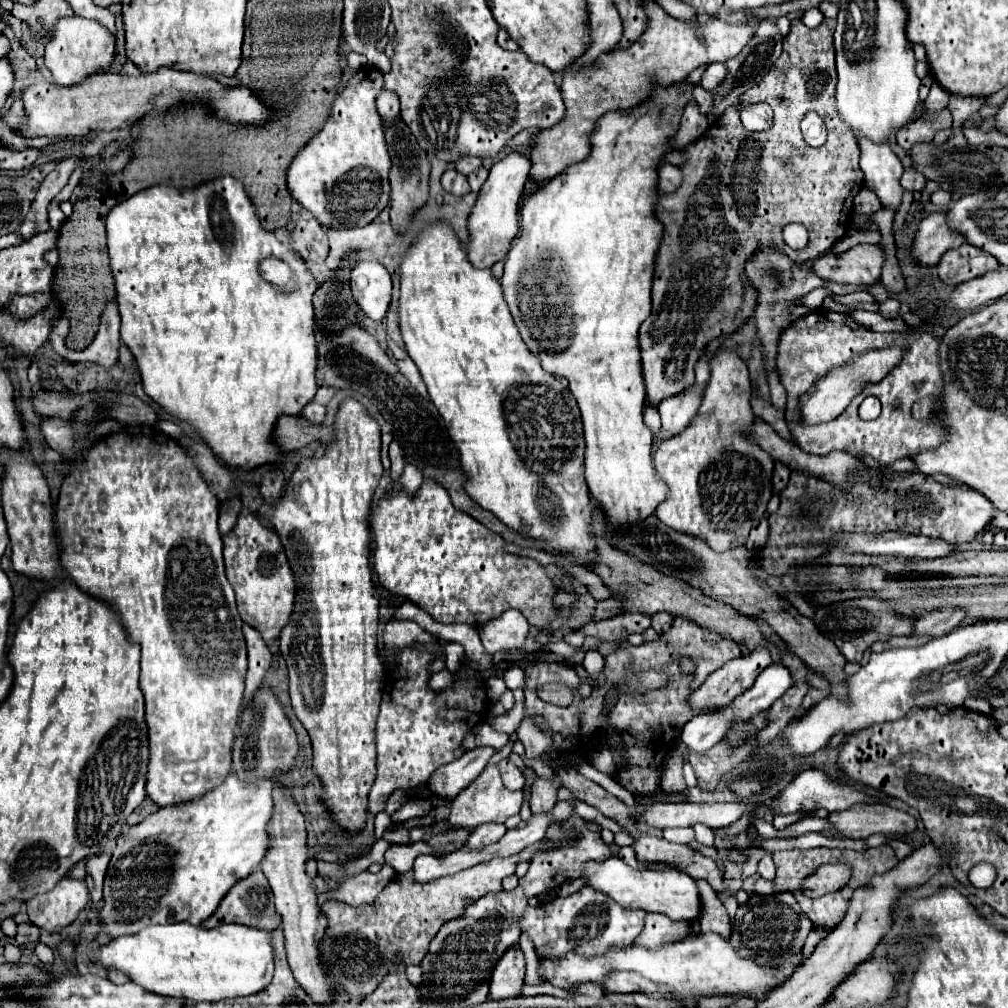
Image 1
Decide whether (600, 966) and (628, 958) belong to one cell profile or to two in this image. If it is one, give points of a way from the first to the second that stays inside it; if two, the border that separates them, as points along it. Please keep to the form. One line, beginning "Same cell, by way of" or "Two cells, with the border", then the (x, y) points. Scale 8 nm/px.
Same cell, by way of (613, 962)

